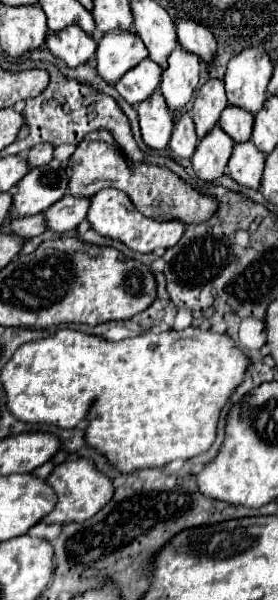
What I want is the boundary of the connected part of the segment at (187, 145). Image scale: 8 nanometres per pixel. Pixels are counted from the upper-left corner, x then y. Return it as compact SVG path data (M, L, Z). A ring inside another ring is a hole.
M185 111L179 121L175 123L175 131L171 135L169 147L175 157L191 157L195 147L197 147L197 135L195 135L195 125L193 119L189 117L189 111Z

